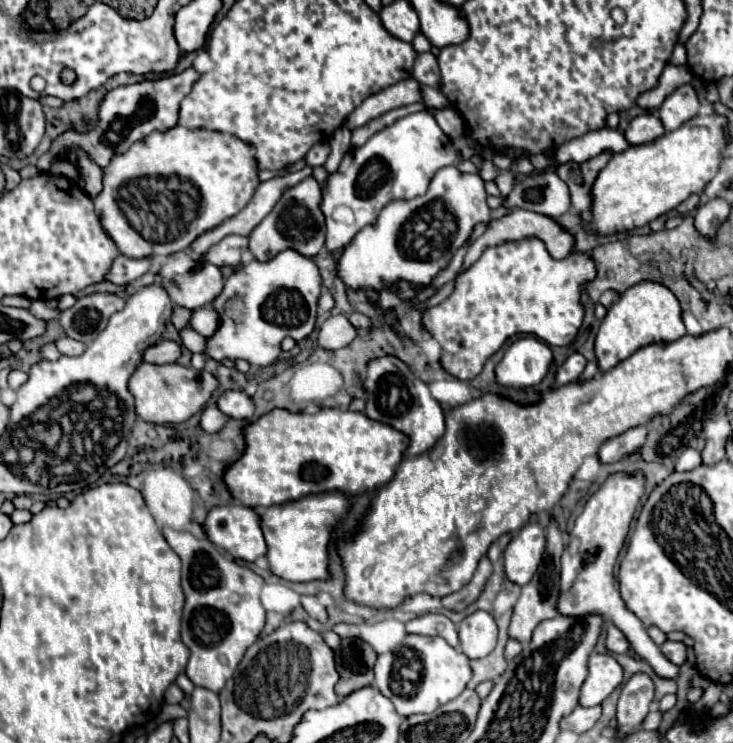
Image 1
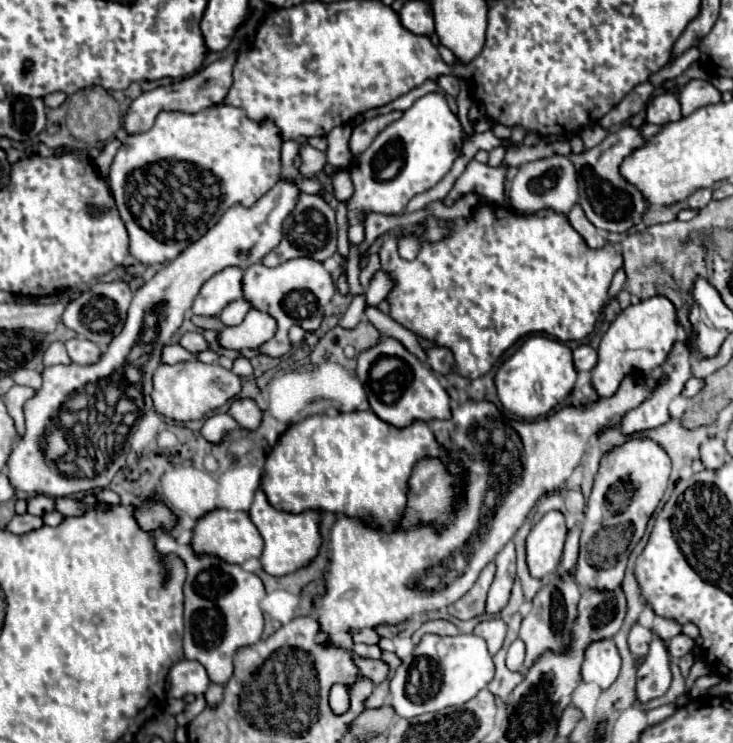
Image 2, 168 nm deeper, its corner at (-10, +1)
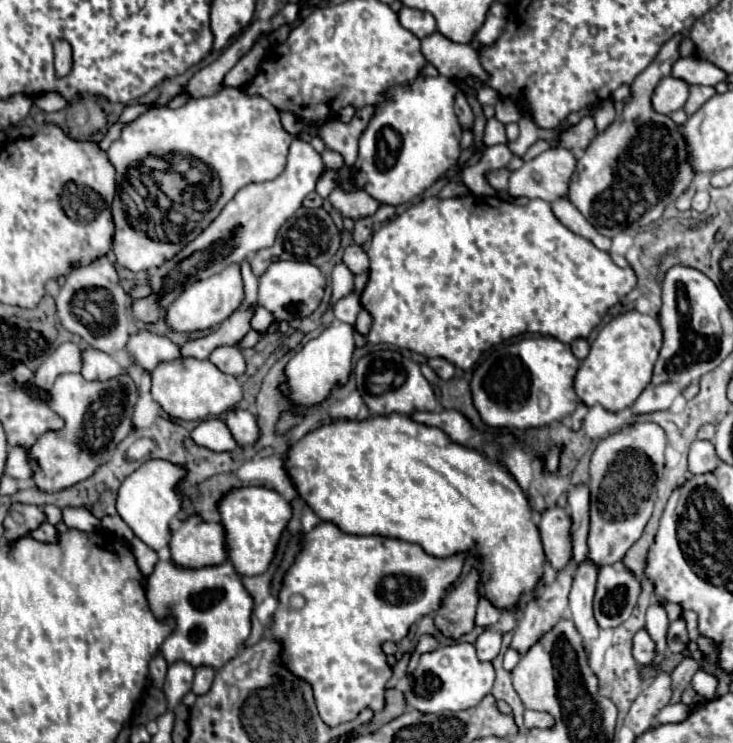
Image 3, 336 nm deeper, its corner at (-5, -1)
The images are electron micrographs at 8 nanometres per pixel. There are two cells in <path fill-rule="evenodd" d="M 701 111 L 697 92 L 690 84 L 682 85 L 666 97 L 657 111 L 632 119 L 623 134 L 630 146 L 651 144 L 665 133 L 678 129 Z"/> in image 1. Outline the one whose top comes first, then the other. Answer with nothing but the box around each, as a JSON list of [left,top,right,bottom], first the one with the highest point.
[[657,84,701,132],[624,111,666,146]]

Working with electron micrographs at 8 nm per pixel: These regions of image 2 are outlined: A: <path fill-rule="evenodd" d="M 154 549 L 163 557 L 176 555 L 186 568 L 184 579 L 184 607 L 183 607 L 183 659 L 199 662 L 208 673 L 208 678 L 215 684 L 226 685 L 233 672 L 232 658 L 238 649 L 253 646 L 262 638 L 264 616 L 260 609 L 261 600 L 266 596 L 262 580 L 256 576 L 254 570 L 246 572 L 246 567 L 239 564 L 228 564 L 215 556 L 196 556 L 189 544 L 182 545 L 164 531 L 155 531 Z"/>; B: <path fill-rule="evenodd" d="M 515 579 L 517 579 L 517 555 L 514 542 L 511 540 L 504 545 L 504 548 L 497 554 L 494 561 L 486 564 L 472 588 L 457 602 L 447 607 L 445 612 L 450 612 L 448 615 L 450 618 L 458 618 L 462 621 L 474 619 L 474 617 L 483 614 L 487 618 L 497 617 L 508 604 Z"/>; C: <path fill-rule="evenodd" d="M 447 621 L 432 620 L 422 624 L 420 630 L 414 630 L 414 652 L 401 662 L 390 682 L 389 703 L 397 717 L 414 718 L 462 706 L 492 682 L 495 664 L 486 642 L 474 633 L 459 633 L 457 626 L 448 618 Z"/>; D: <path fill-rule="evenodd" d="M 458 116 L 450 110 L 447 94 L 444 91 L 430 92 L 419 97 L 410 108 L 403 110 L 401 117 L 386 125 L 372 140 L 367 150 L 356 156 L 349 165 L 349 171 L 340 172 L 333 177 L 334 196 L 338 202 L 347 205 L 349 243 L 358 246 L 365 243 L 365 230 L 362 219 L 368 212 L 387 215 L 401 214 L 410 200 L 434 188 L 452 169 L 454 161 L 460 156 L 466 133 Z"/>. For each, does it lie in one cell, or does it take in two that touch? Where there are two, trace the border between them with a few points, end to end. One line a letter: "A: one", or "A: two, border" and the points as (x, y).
A: one
B: two, border (494, 561), (495, 571), (493, 580), (485, 597), (485, 613)
C: two, border (458, 633), (454, 635), (426, 633), (415, 647)
D: two, border (349, 171), (348, 173), (353, 184), (353, 194), (347, 204)

